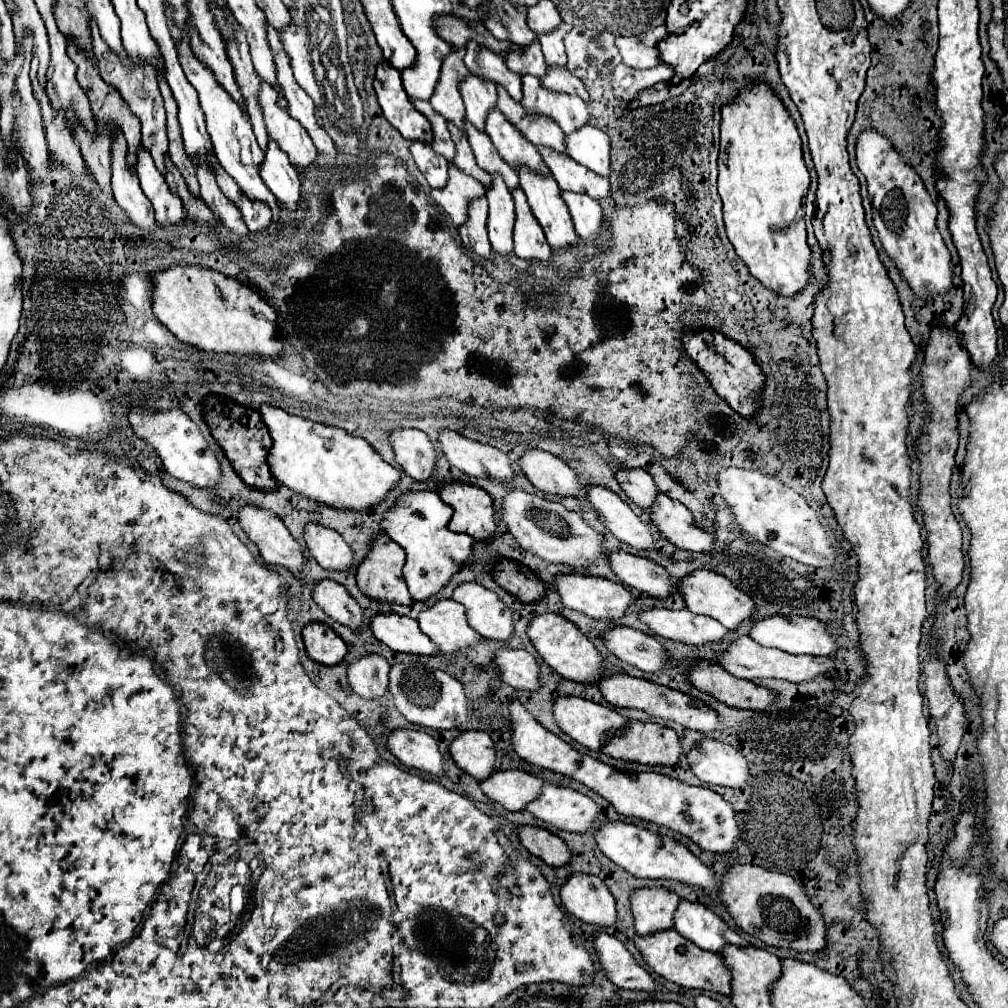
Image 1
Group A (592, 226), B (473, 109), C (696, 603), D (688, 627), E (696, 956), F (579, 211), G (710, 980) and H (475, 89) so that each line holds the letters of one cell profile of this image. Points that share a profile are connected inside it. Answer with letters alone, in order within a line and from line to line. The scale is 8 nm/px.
A F
B H
C
D
E G

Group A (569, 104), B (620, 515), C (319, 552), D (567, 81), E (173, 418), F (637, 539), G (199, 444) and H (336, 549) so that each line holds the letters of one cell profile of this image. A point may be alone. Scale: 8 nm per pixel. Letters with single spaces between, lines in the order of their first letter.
A
B F
C H
D
E G

